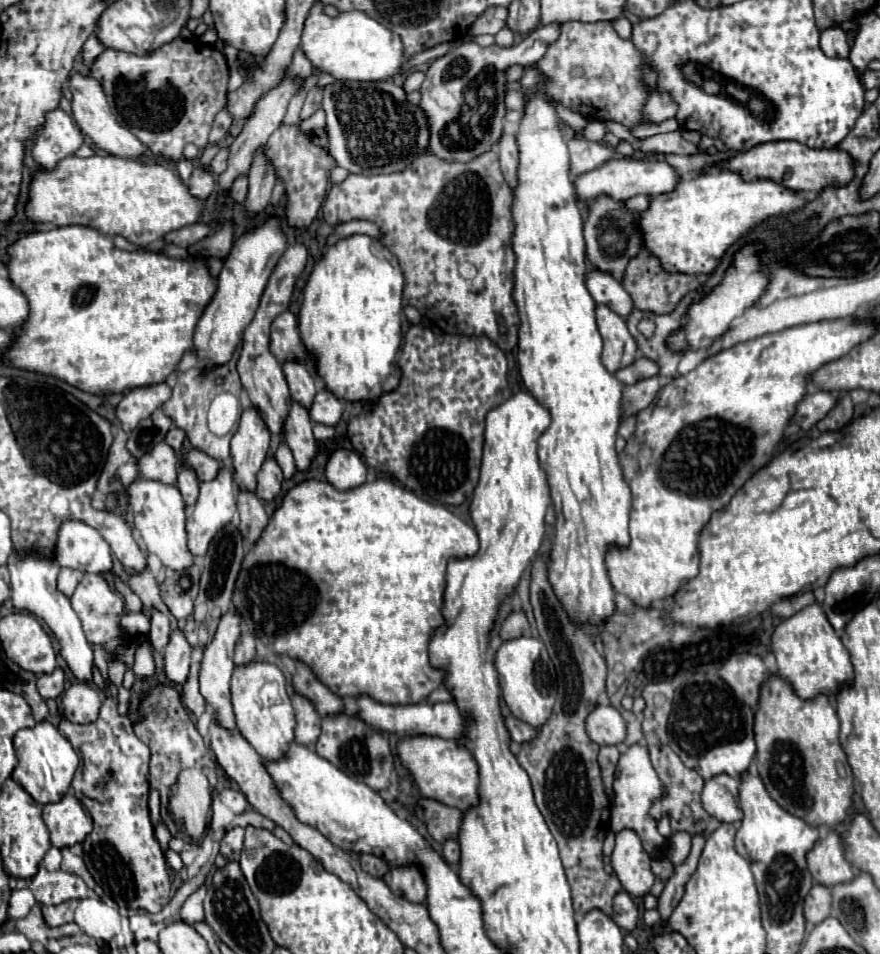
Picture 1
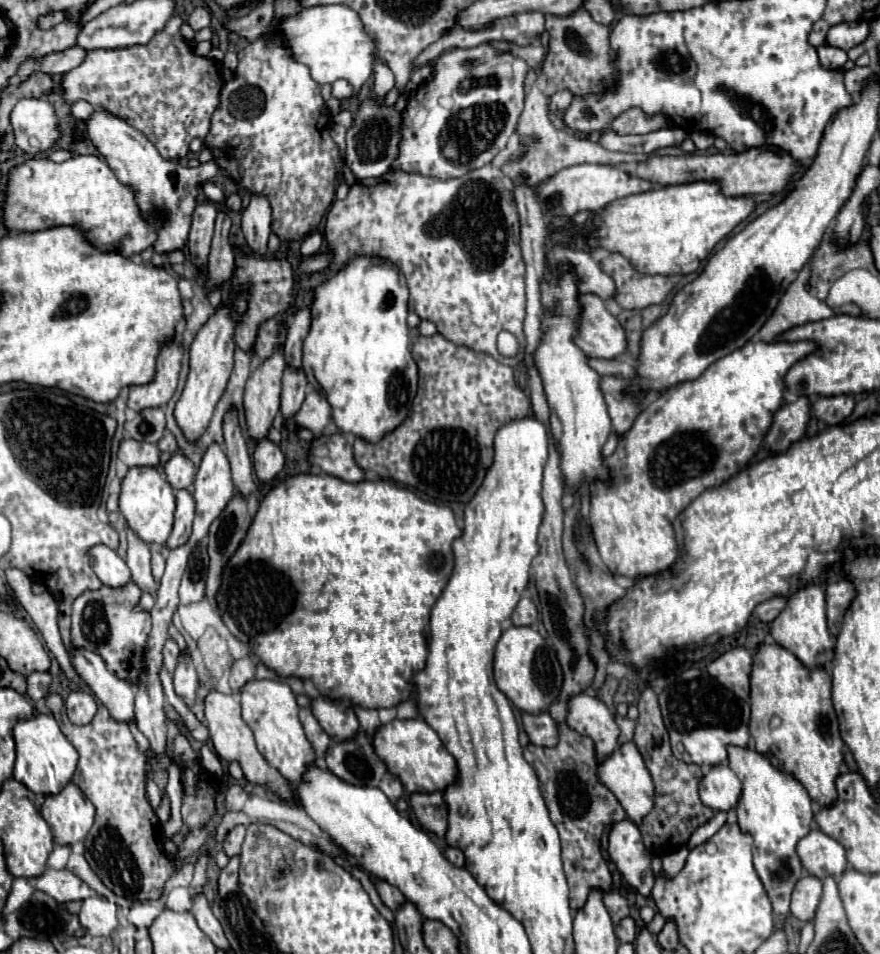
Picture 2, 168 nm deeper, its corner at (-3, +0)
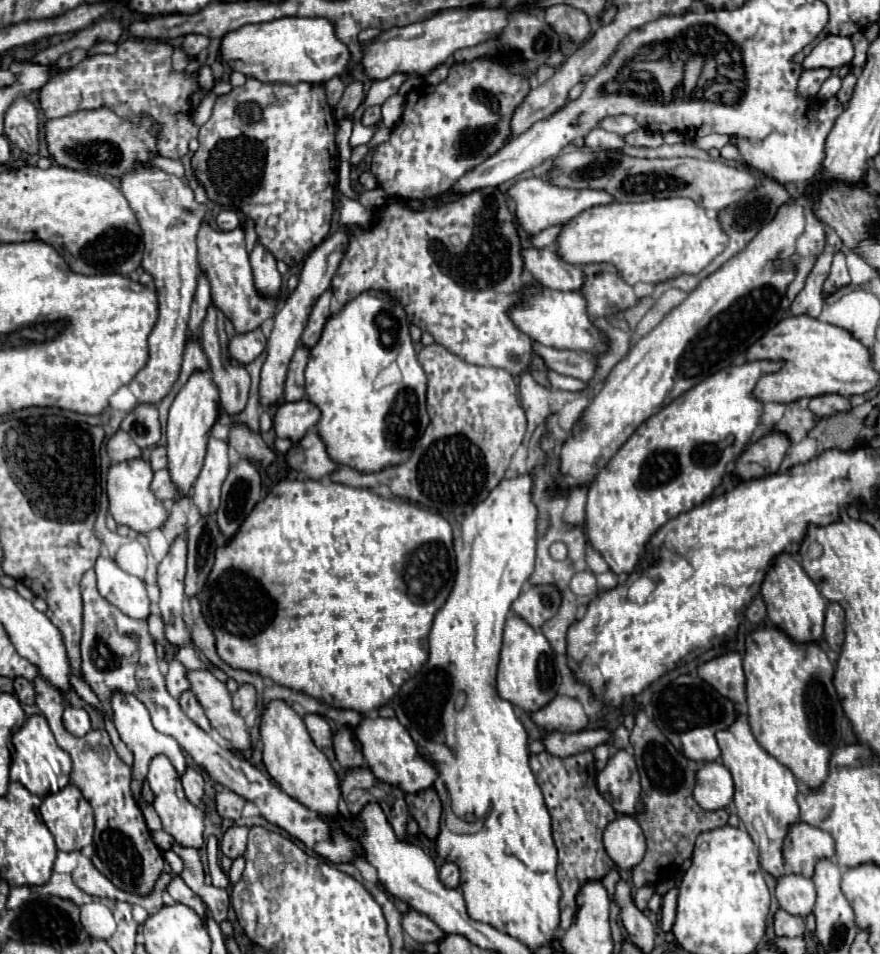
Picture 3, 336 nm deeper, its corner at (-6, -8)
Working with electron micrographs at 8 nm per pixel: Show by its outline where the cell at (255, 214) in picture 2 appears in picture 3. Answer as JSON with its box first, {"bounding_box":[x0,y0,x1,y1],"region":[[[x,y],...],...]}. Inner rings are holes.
{"bounding_box":[251,245,281,297],"region":[[[255,245],[251,253],[251,269],[257,293],[265,293],[265,297],[281,295],[281,275],[277,271],[275,257],[263,245]]]}

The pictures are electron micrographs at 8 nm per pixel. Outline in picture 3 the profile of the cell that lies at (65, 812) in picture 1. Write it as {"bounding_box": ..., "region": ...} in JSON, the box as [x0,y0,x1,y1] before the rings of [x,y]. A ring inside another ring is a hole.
{"bounding_box":[39,785,93,851],"region":[[[67,785],[65,789],[59,789],[57,793],[49,793],[47,797],[43,797],[39,813],[49,831],[53,833],[59,851],[79,851],[93,841],[93,809],[75,785]]]}

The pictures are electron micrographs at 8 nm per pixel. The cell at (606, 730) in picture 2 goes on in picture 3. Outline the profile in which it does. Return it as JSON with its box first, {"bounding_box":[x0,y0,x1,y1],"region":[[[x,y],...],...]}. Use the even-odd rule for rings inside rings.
{"bounding_box":[531,695,587,733],"region":[[[559,695],[549,701],[549,705],[533,711],[531,721],[547,733],[551,733],[553,729],[561,733],[575,733],[587,725],[587,715],[577,699]]]}

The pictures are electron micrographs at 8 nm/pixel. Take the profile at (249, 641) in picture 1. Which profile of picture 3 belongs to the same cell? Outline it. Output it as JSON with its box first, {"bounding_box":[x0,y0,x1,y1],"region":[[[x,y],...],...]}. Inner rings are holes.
{"bounding_box":[233,685,257,717],"region":[[[241,685],[239,691],[233,693],[233,709],[243,717],[255,709],[255,703],[257,703],[257,693],[253,685]]]}

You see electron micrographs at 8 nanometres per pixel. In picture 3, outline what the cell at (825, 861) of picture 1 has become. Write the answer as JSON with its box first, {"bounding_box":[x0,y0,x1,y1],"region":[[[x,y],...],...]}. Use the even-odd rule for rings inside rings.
{"bounding_box":[783,823,835,877],"region":[[[797,823],[787,829],[783,841],[785,867],[791,873],[811,877],[815,863],[823,857],[835,855],[833,837],[807,823]]]}

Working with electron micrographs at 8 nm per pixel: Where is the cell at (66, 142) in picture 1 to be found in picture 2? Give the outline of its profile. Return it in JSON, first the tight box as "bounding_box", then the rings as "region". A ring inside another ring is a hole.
{"bounding_box":[10,99,62,153],"region":[[[20,99],[12,109],[10,123],[14,129],[16,145],[30,153],[50,151],[62,137],[60,119],[48,99]]]}

